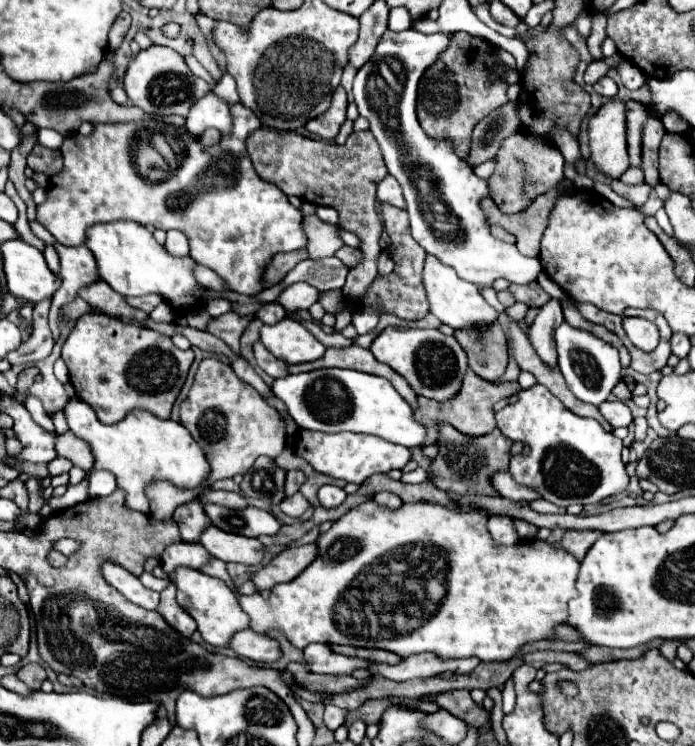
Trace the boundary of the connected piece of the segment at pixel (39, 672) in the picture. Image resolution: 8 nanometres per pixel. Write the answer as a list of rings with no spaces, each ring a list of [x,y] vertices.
[[[25,664],[25,666],[17,672],[17,676],[19,676],[21,682],[27,684],[27,688],[31,688],[31,690],[35,690],[35,692],[41,690],[43,680],[47,678],[47,676],[45,676],[45,670],[43,670],[39,664]]]

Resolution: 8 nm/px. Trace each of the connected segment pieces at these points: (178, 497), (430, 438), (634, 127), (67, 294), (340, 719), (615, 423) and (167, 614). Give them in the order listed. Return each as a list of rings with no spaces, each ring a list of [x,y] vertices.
[[[167,480],[151,482],[147,486],[147,498],[149,498],[149,504],[151,504],[151,516],[157,518],[157,520],[167,522],[173,516],[175,506],[181,506],[185,502],[195,500],[201,490],[203,488],[199,488],[199,490],[181,490],[181,488],[175,488]]]
[[[471,368],[467,370],[465,378],[463,378],[463,386],[461,390],[445,400],[445,402],[435,402],[431,400],[431,416],[429,418],[417,418],[417,422],[425,426],[427,430],[427,436],[425,436],[425,442],[421,444],[423,446],[429,446],[437,440],[437,422],[447,422],[451,426],[455,426],[459,432],[467,434],[467,436],[479,436],[479,434],[489,434],[493,428],[495,428],[495,418],[493,418],[493,406],[495,402],[499,402],[501,398],[507,398],[507,396],[513,396],[519,392],[519,384],[517,382],[487,382],[483,378],[479,378]]]
[[[629,100],[629,116],[627,116],[627,154],[631,166],[641,164],[641,130],[647,120],[643,114],[643,104]]]
[[[55,244],[55,250],[61,260],[61,286],[53,294],[53,304],[49,310],[48,322],[52,331],[54,341],[60,336],[59,329],[59,308],[75,298],[75,294],[95,282],[99,276],[95,274],[95,258],[87,246],[63,246]]]
[[[333,704],[325,706],[325,724],[327,724],[329,730],[337,730],[339,726],[343,726],[345,718],[347,718],[347,710],[337,708]]]
[[[603,402],[603,404],[599,406],[599,412],[603,414],[603,418],[605,418],[613,428],[629,426],[629,424],[633,422],[631,410],[627,408],[625,402]]]
[[[173,582],[161,592],[161,602],[157,606],[157,612],[163,616],[163,620],[171,628],[175,628],[185,638],[191,638],[191,634],[197,630],[195,620],[187,612],[183,612],[181,606],[177,606],[177,600],[175,600],[175,584]]]

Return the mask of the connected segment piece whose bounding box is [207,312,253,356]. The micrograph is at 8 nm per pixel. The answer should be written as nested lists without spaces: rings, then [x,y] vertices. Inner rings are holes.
[[[227,312],[221,314],[219,318],[211,318],[207,324],[207,332],[221,338],[237,356],[241,356],[239,338],[251,320],[253,316],[239,316],[235,312]]]

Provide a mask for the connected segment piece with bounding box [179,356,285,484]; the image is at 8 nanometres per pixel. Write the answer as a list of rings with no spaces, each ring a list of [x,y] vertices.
[[[215,356],[201,360],[193,386],[181,402],[179,422],[203,448],[211,466],[211,484],[245,474],[259,456],[275,458],[285,448],[285,424],[277,410],[271,408],[253,386],[243,382],[229,364],[223,364]]]

